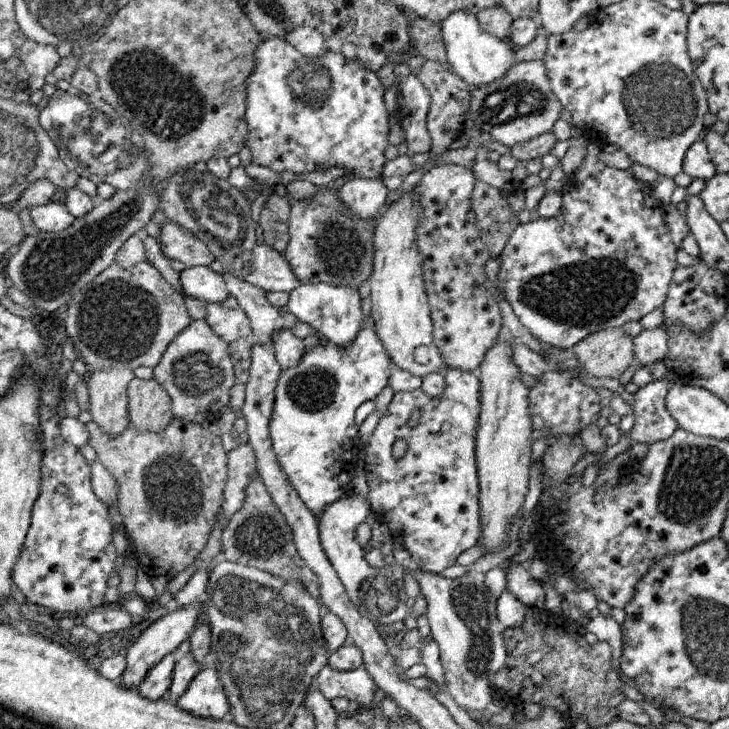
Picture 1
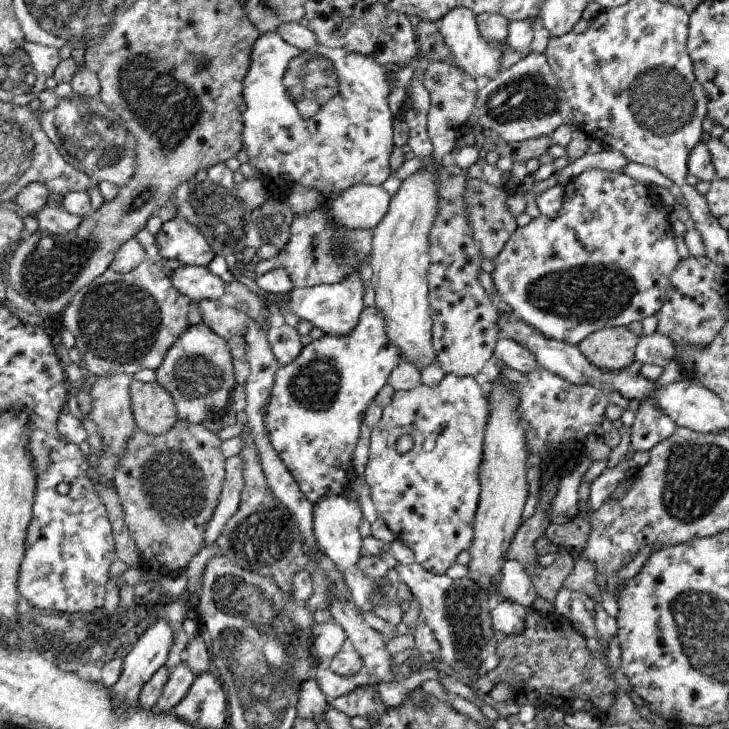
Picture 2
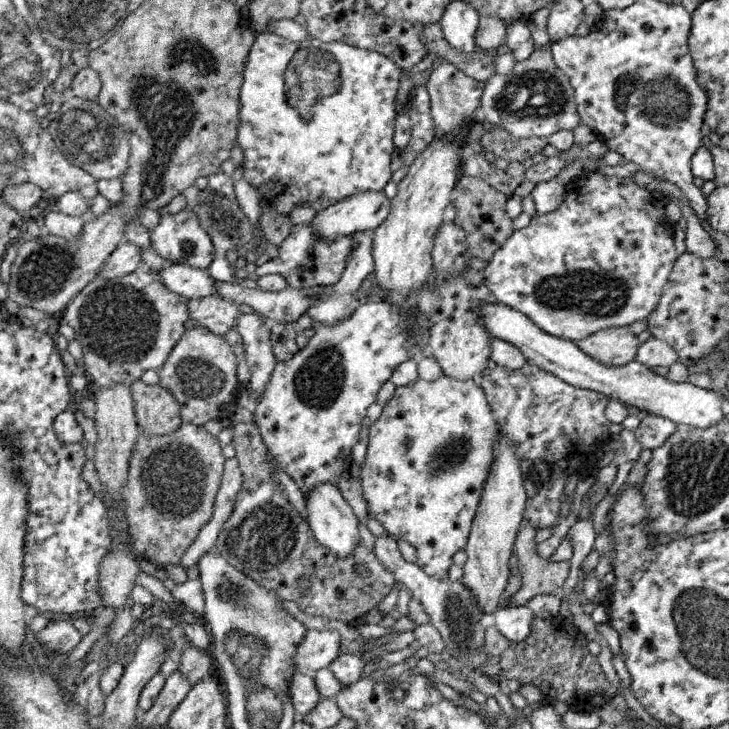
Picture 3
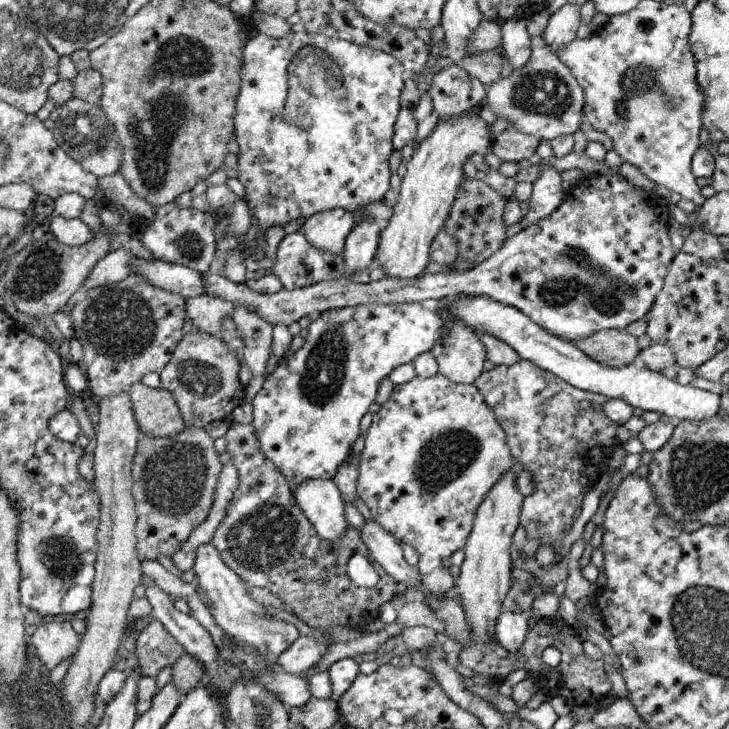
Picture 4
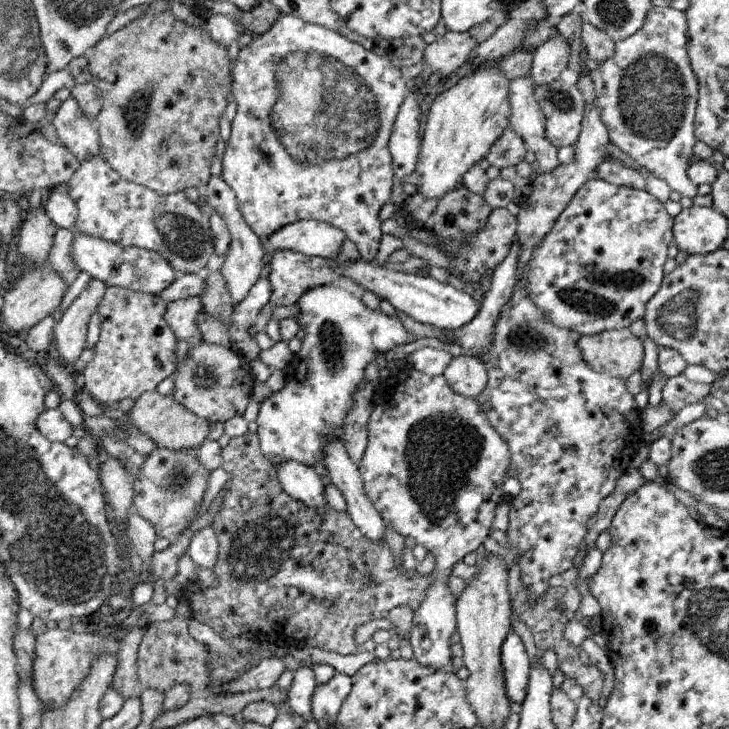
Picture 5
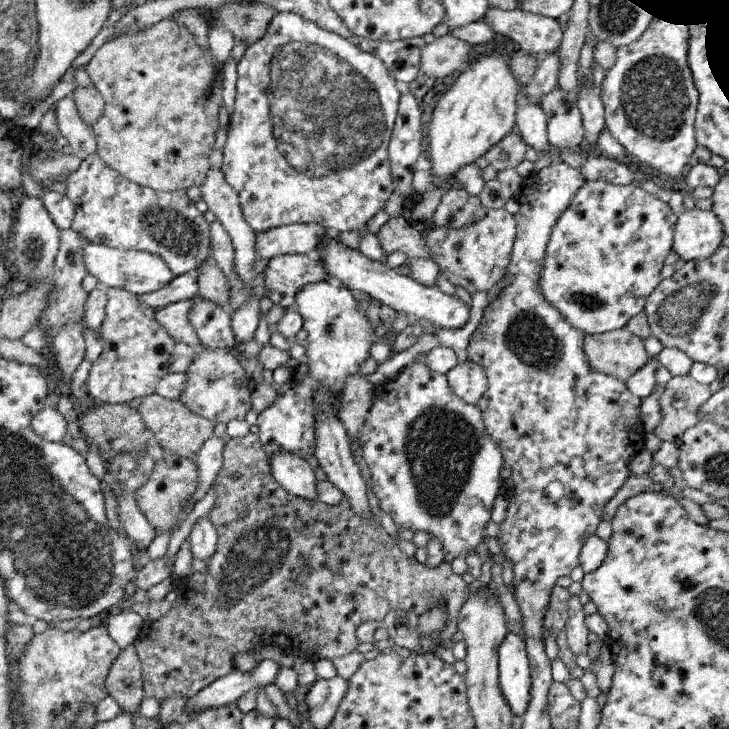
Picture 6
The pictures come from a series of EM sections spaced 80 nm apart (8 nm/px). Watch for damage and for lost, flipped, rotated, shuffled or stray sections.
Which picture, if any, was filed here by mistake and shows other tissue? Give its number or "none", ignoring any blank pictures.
none

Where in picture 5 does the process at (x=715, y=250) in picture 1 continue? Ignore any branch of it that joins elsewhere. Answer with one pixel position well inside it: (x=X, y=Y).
(x=647, y=94)

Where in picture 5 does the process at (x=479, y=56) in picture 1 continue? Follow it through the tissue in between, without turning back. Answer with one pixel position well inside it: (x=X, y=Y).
(x=467, y=1)

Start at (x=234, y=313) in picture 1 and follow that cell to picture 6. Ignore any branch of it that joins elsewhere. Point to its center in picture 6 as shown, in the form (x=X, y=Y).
(x=177, y=318)

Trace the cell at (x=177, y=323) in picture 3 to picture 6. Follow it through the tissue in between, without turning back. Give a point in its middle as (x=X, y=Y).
(x=136, y=354)

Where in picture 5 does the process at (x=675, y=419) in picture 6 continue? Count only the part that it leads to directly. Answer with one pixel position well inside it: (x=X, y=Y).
(x=679, y=391)

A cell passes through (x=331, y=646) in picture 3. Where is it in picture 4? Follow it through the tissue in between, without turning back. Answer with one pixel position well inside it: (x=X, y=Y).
(x=305, y=653)

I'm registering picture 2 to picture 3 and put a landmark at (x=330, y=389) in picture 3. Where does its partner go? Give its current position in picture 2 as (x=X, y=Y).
(x=330, y=389)

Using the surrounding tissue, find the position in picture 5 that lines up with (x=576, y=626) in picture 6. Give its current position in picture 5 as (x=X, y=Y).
(x=576, y=626)

